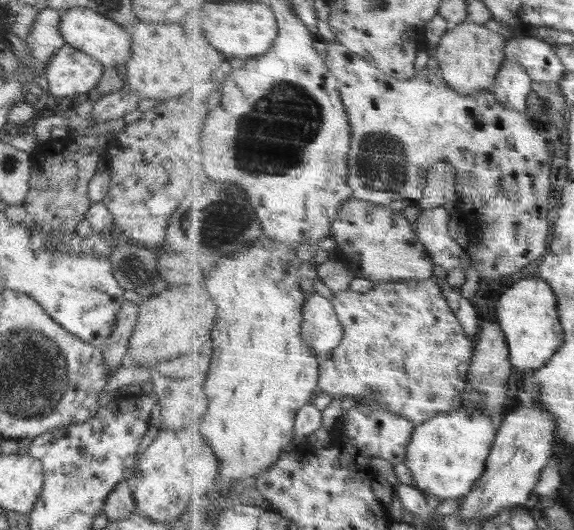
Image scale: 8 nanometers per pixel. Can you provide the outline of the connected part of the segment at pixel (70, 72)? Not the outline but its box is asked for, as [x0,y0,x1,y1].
[44,43,103,99]

